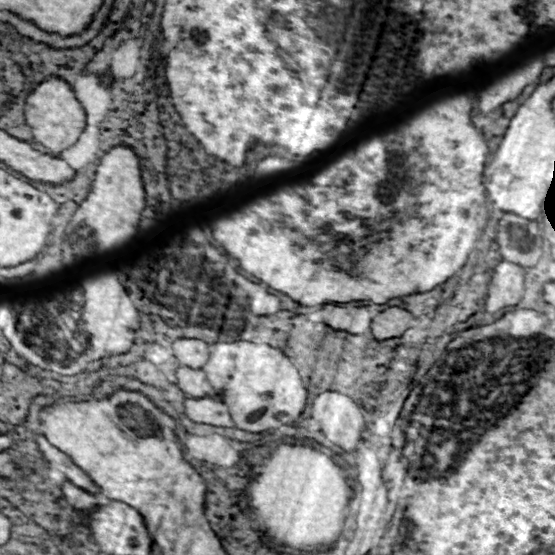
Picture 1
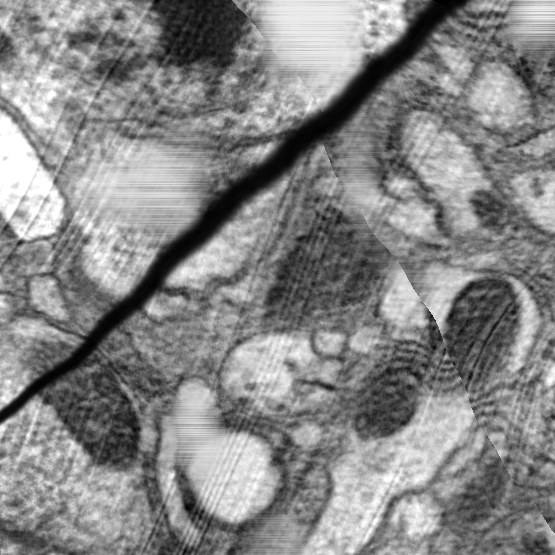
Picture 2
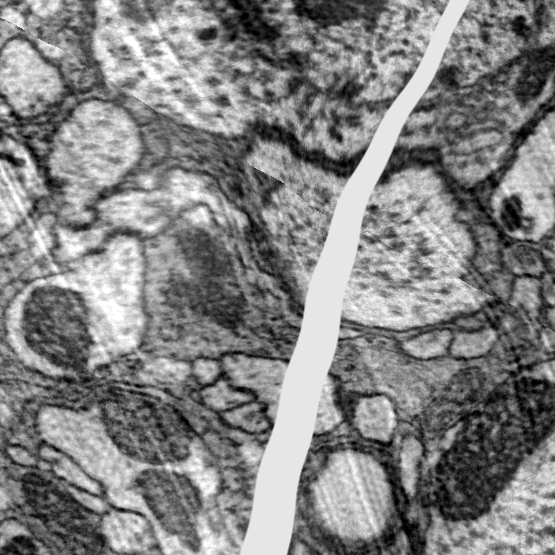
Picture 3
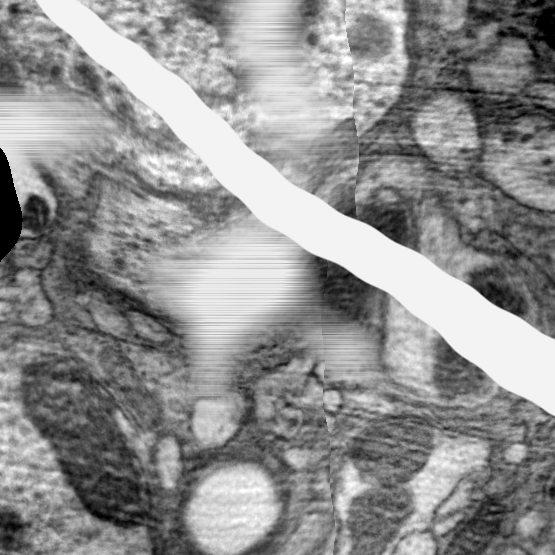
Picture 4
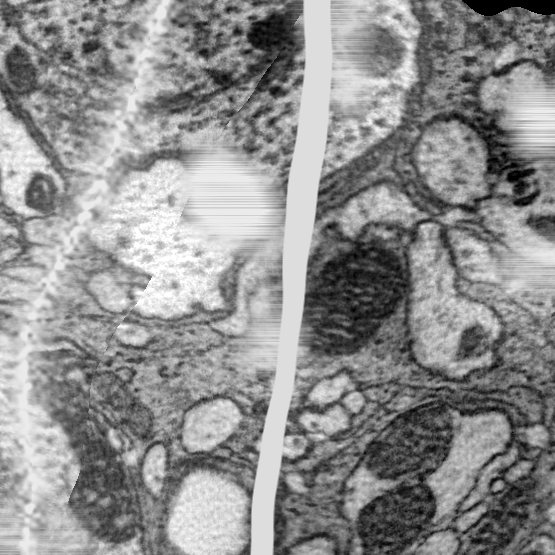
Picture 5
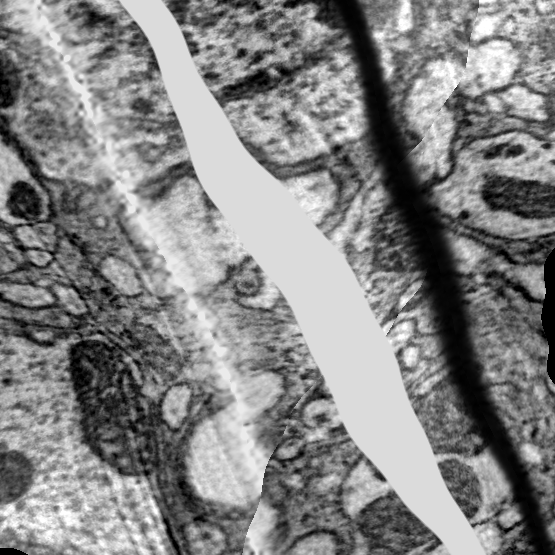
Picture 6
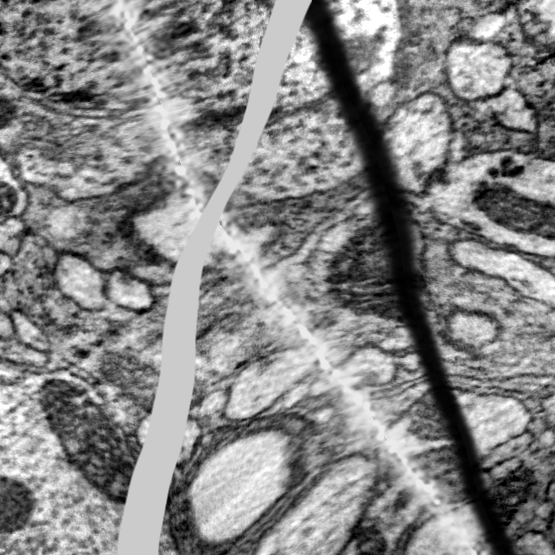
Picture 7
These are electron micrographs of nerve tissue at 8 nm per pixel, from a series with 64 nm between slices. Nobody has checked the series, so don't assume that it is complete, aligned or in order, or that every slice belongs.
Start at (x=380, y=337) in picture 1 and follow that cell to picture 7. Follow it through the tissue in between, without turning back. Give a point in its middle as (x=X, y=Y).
(x=80, y=283)

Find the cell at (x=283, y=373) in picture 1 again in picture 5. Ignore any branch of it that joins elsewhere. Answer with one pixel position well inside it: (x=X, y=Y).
(x=329, y=391)

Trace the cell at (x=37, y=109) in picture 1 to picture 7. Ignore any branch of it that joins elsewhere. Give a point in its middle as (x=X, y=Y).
(x=477, y=71)

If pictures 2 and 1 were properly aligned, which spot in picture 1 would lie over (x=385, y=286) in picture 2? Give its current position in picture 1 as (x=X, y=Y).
(x=127, y=289)

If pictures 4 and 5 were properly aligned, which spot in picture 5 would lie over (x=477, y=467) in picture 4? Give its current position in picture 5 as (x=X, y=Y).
(x=500, y=455)

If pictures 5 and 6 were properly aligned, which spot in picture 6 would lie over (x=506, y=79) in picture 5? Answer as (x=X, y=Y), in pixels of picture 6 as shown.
(x=482, y=59)

